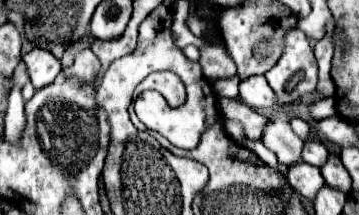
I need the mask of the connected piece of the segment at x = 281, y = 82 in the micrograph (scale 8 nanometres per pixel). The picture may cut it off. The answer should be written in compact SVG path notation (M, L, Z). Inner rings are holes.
M293 29L287 33L283 57L265 77L281 105L293 103L317 87L317 61L303 31Z

